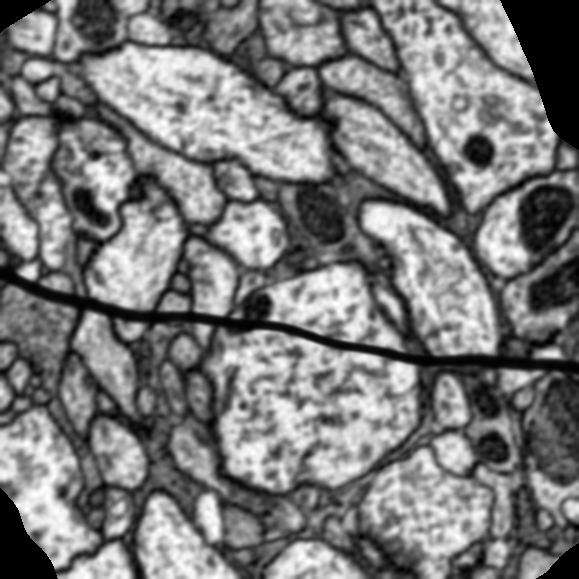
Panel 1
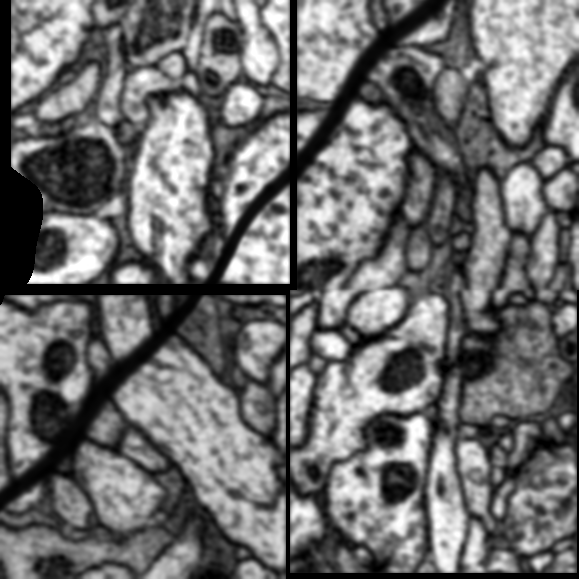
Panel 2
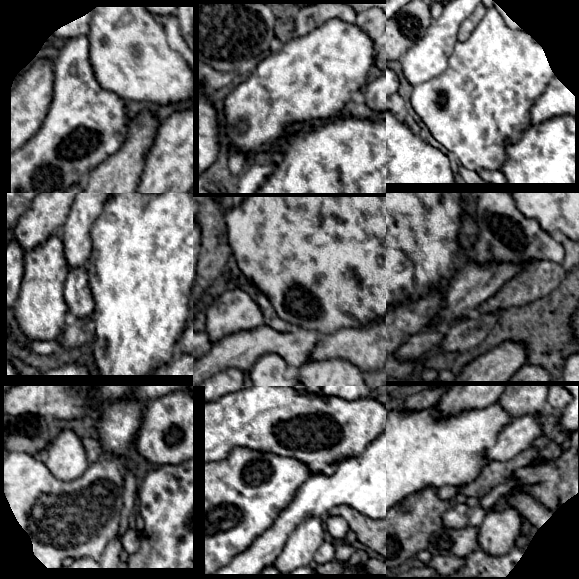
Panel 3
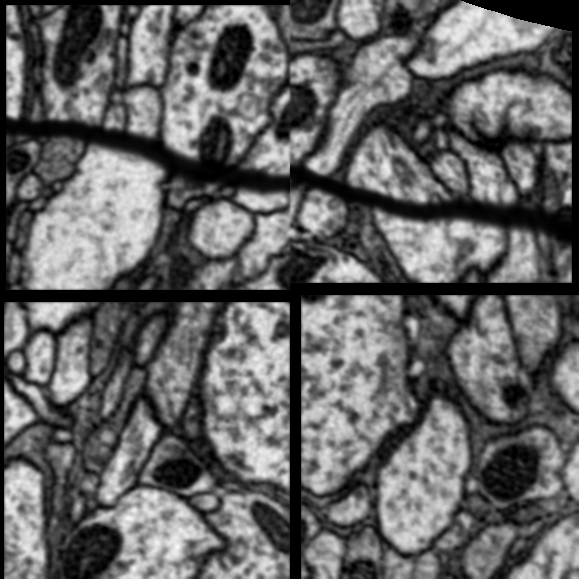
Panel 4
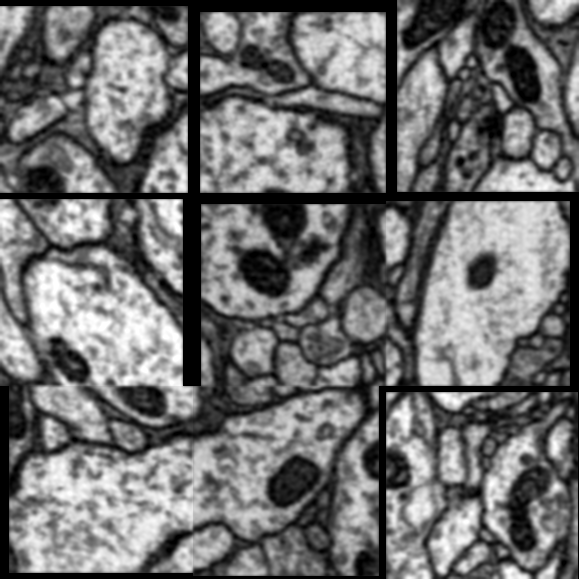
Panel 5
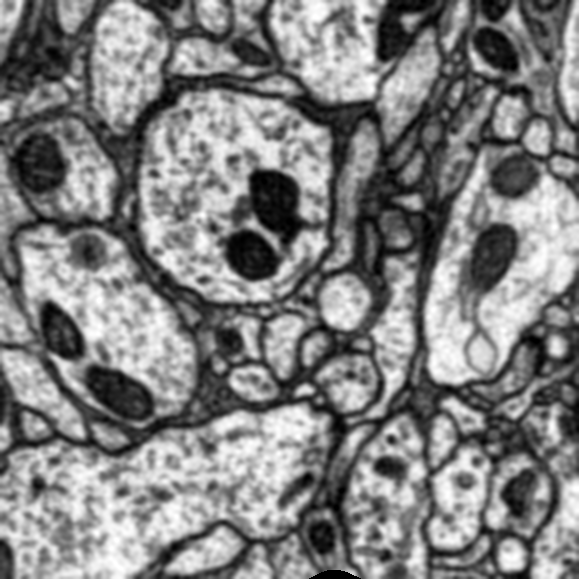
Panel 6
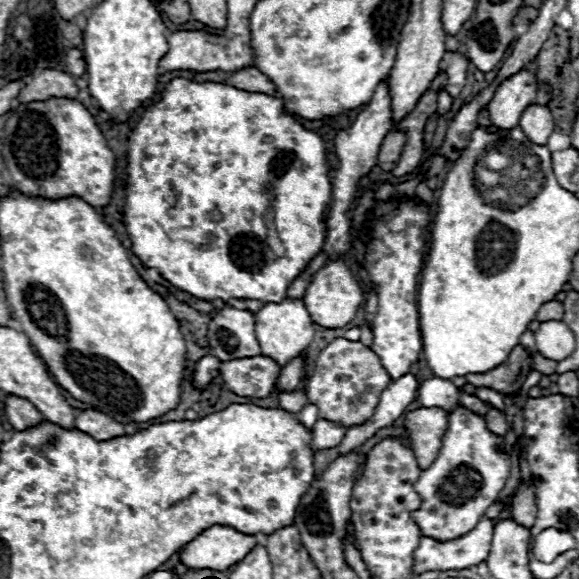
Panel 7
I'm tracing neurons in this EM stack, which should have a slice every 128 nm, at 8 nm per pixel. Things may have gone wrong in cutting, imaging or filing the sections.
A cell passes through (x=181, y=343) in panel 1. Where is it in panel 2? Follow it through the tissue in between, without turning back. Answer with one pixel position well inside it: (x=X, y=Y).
(x=419, y=253)

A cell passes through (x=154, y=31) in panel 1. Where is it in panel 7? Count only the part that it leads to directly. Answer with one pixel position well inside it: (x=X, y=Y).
(x=253, y=576)

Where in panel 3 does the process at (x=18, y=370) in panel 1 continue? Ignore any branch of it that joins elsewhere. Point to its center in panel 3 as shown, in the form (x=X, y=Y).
(x=461, y=517)

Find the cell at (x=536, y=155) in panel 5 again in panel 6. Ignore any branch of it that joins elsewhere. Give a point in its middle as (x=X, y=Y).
(x=537, y=138)

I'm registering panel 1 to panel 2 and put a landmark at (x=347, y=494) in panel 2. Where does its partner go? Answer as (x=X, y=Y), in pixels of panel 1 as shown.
(x=116, y=144)

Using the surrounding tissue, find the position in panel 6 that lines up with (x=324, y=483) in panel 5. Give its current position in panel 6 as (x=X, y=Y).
(x=332, y=487)

